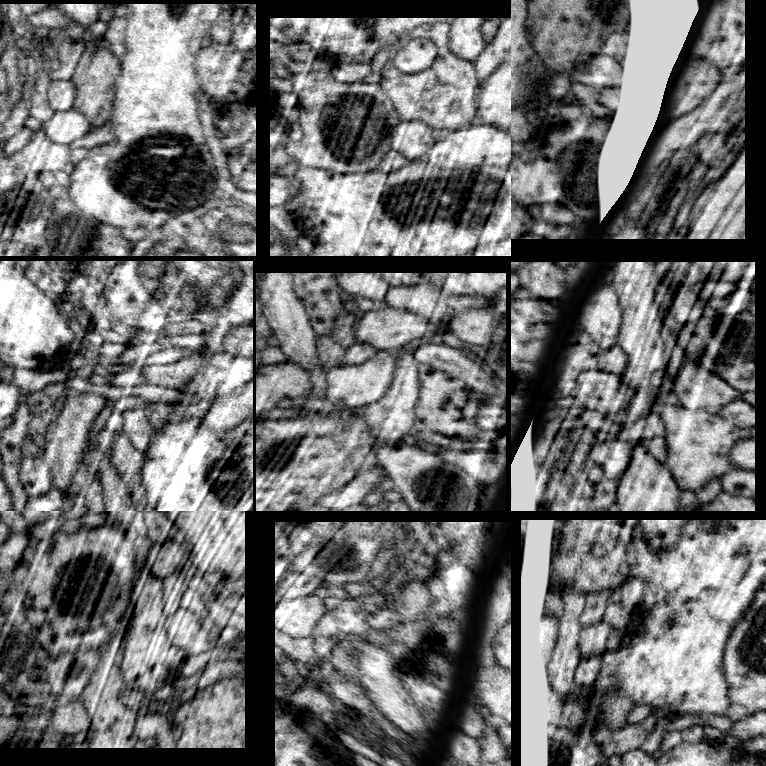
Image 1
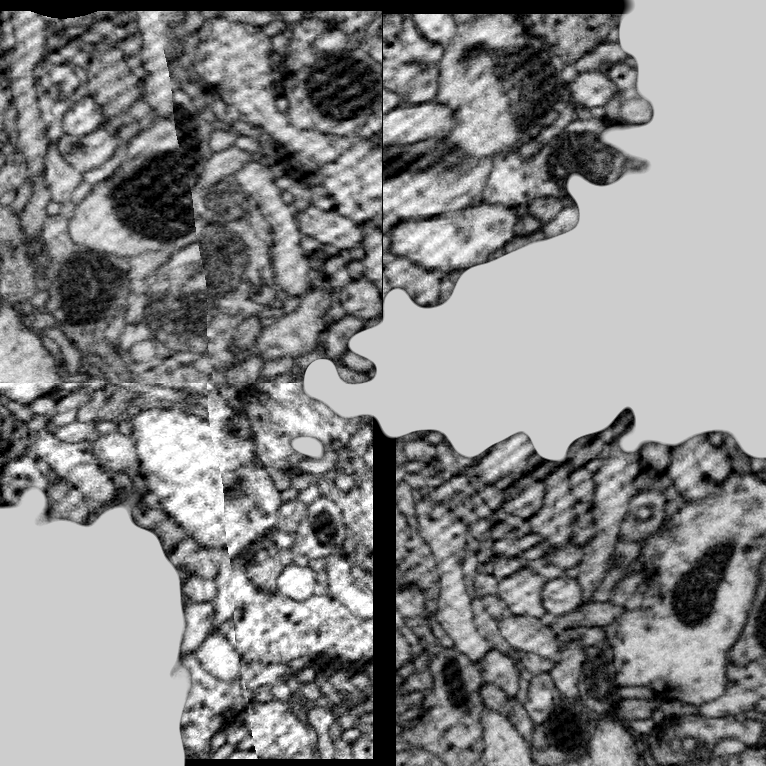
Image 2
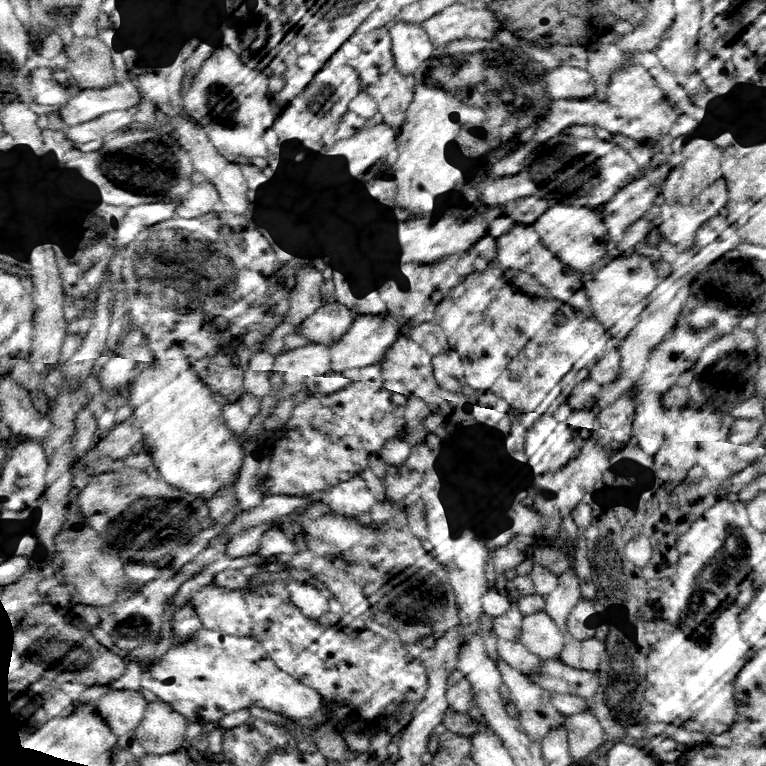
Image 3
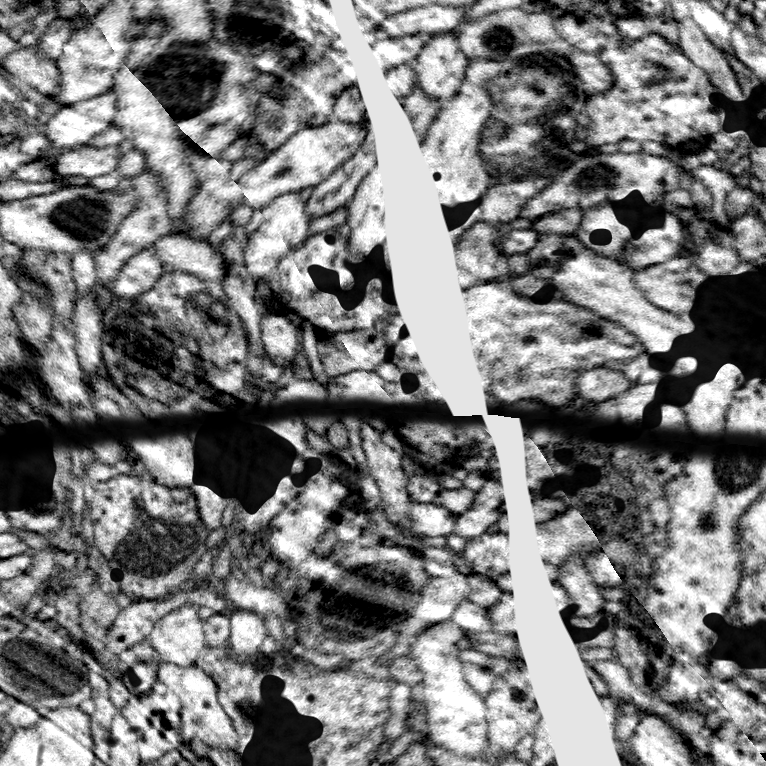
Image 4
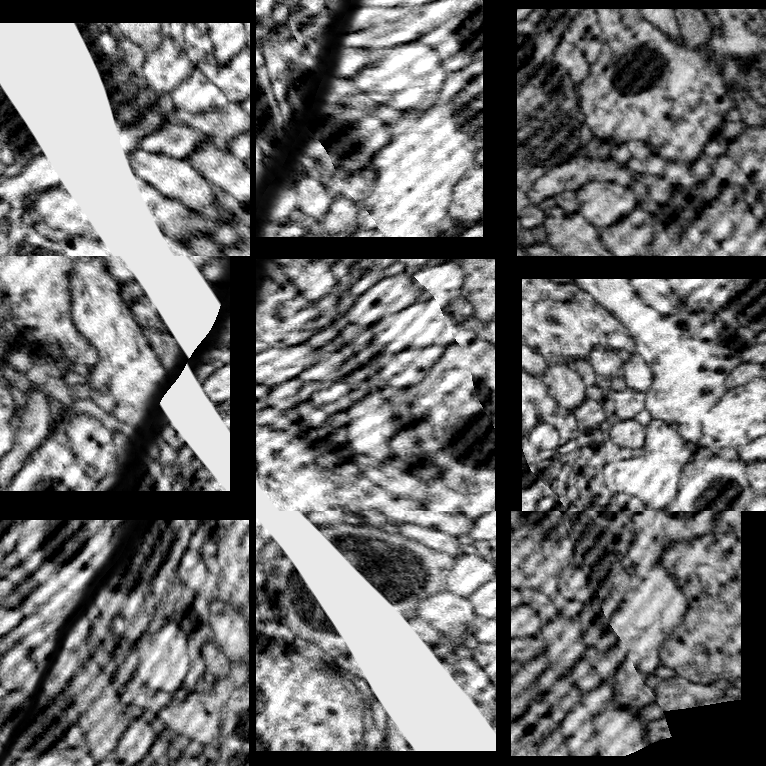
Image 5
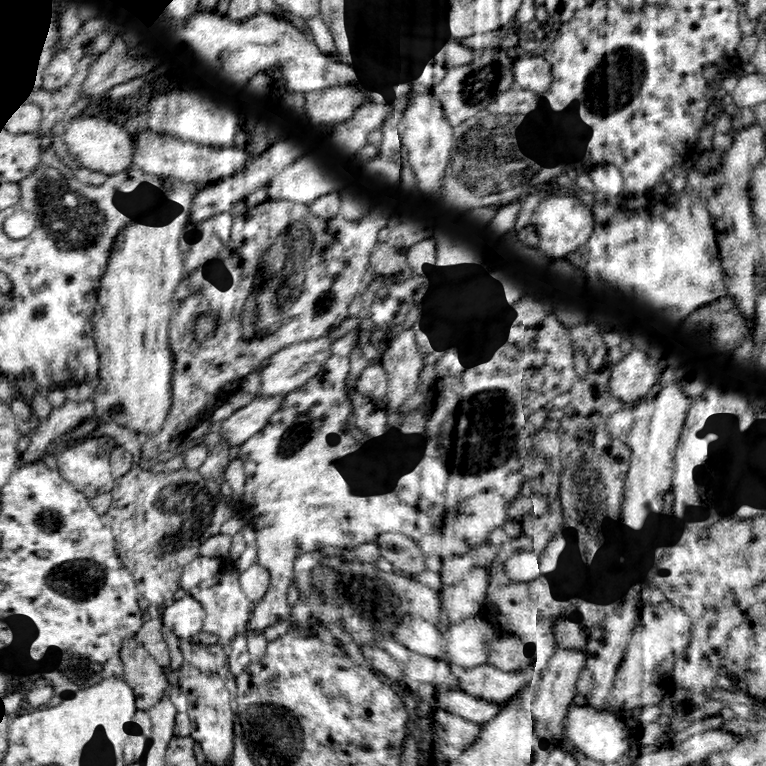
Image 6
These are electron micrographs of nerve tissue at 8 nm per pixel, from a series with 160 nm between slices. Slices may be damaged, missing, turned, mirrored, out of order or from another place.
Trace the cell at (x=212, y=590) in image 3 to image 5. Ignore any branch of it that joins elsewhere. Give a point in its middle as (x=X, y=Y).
(x=165, y=662)

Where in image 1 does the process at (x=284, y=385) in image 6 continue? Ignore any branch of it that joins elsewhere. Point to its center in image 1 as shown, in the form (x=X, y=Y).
(x=388, y=330)

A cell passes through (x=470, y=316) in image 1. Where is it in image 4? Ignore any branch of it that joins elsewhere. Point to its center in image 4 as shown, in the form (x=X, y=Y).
(x=470, y=267)

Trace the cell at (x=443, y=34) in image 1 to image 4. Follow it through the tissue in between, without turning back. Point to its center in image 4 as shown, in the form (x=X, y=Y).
(x=419, y=109)

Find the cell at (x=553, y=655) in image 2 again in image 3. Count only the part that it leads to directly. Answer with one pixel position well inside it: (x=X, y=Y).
(x=514, y=654)

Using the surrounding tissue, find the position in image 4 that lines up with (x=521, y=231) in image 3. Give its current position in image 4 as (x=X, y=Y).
(x=558, y=242)

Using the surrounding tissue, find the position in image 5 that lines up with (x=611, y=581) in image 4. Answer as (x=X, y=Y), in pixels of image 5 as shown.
(x=578, y=597)

